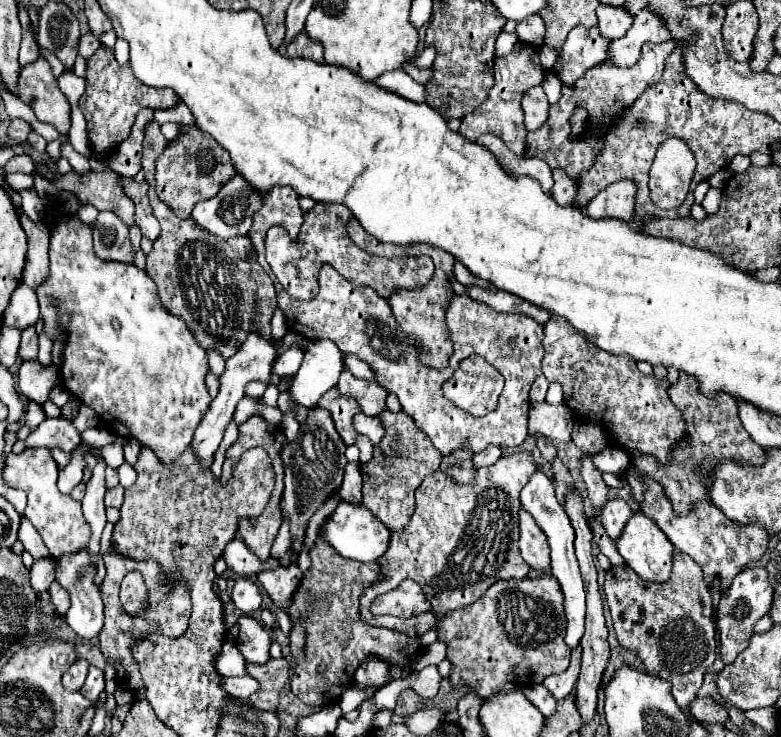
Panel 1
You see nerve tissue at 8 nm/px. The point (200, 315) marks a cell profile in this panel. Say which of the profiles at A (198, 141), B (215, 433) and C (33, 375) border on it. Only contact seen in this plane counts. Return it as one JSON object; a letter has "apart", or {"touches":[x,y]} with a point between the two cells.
{"A":{"touches":[156,192]},"B":{"touches":[246,340]},"C":"apart"}

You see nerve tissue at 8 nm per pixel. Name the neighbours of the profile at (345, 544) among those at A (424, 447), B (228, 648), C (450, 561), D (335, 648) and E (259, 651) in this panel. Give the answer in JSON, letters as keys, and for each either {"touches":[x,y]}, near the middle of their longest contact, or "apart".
{"A":{"touches":[376,516]},"B":"apart","C":{"touches":[386,548]},"D":{"touches":[341,555]},"E":"apart"}

